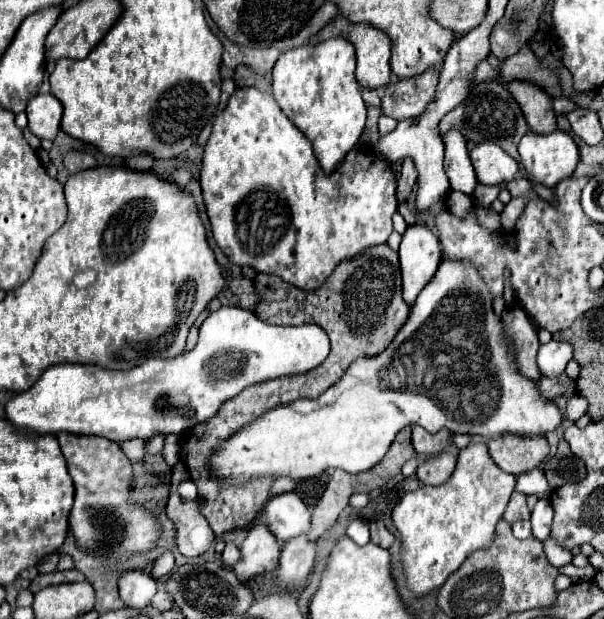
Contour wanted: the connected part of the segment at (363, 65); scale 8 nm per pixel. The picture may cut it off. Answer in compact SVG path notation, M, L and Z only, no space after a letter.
M335 16L317 36L311 38L311 44L317 44L317 42L325 42L329 38L345 38L349 40L353 46L355 46L355 54L357 54L357 70L355 70L355 76L357 76L357 82L363 86L363 88L379 88L379 86L387 86L389 80L391 80L391 68L389 68L389 56L391 56L391 40L385 32L373 28L373 26L367 26L367 24L351 24L345 16Z

